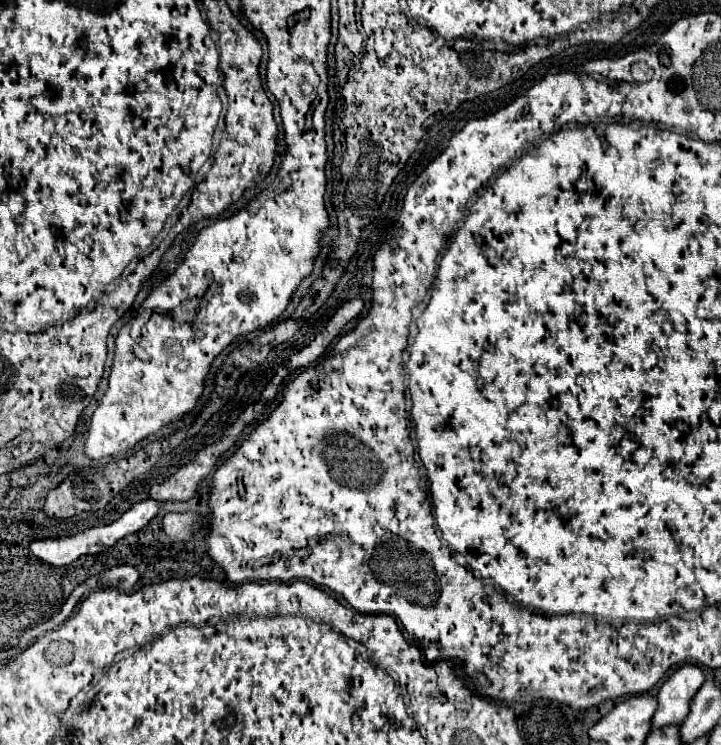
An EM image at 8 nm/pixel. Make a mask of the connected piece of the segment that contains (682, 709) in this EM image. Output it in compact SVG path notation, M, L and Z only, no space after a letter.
M695 665L679 667L657 693L657 711L651 719L651 729L679 725L689 713L689 699L703 685L705 675Z

